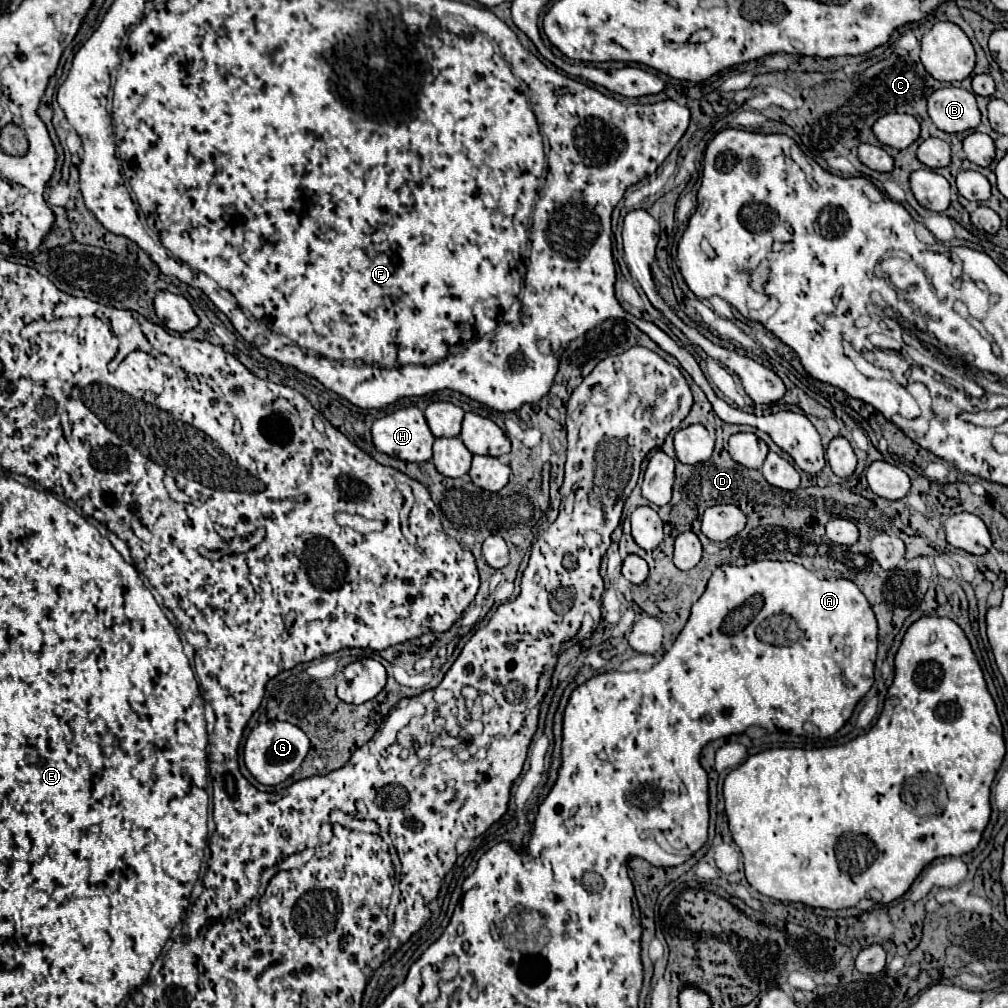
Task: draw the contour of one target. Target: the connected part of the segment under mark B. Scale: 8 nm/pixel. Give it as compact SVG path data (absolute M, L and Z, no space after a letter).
M943 87L927 99L931 121L945 133L961 133L981 123L981 113L971 91L959 87Z

